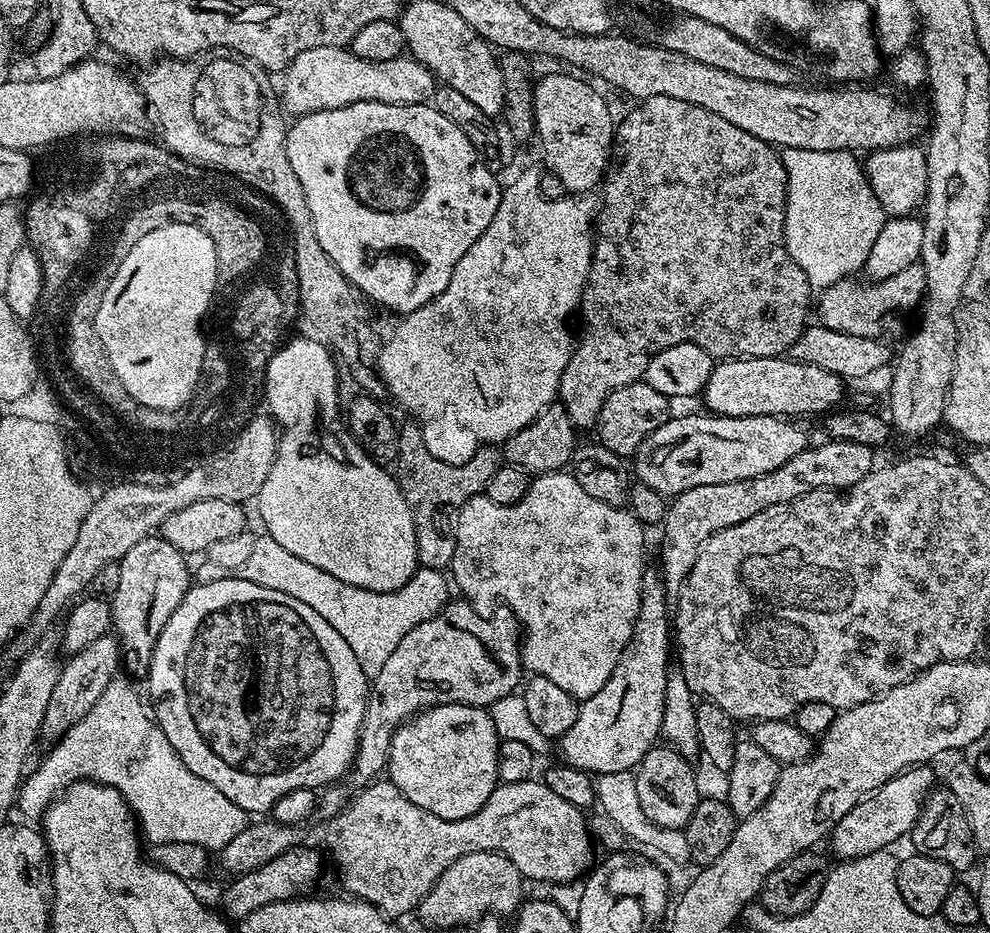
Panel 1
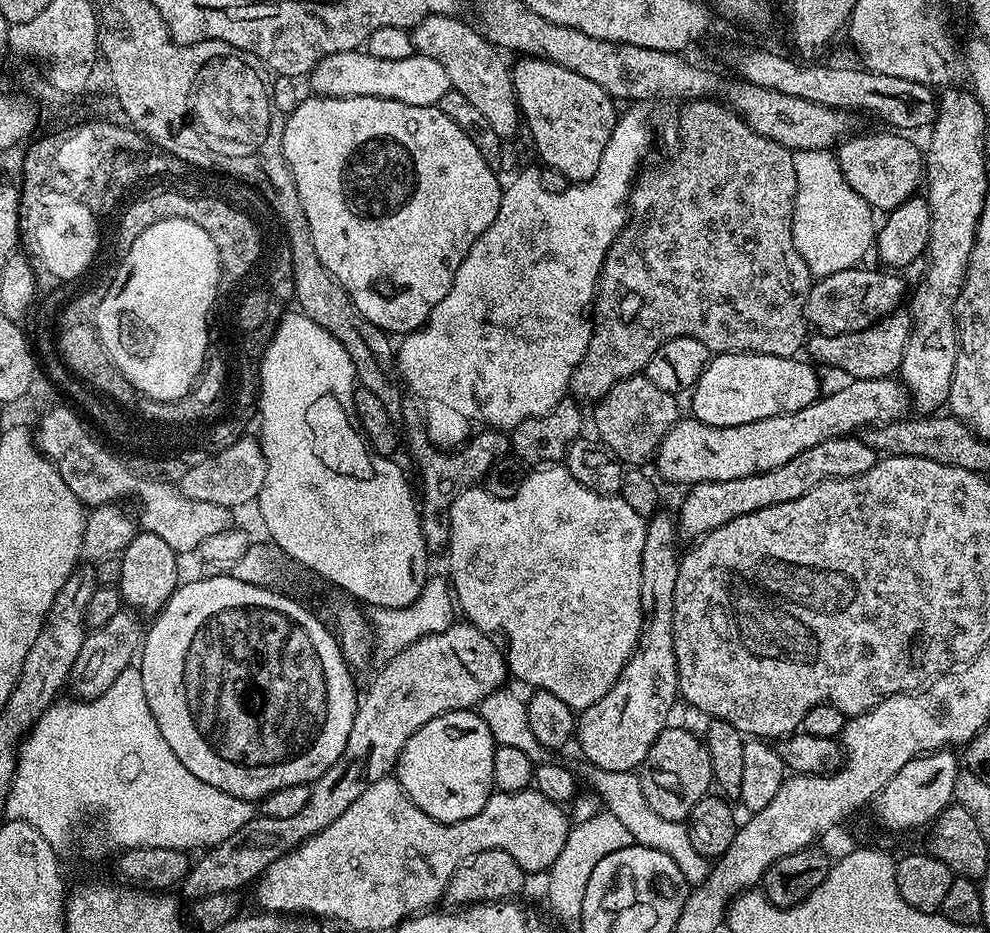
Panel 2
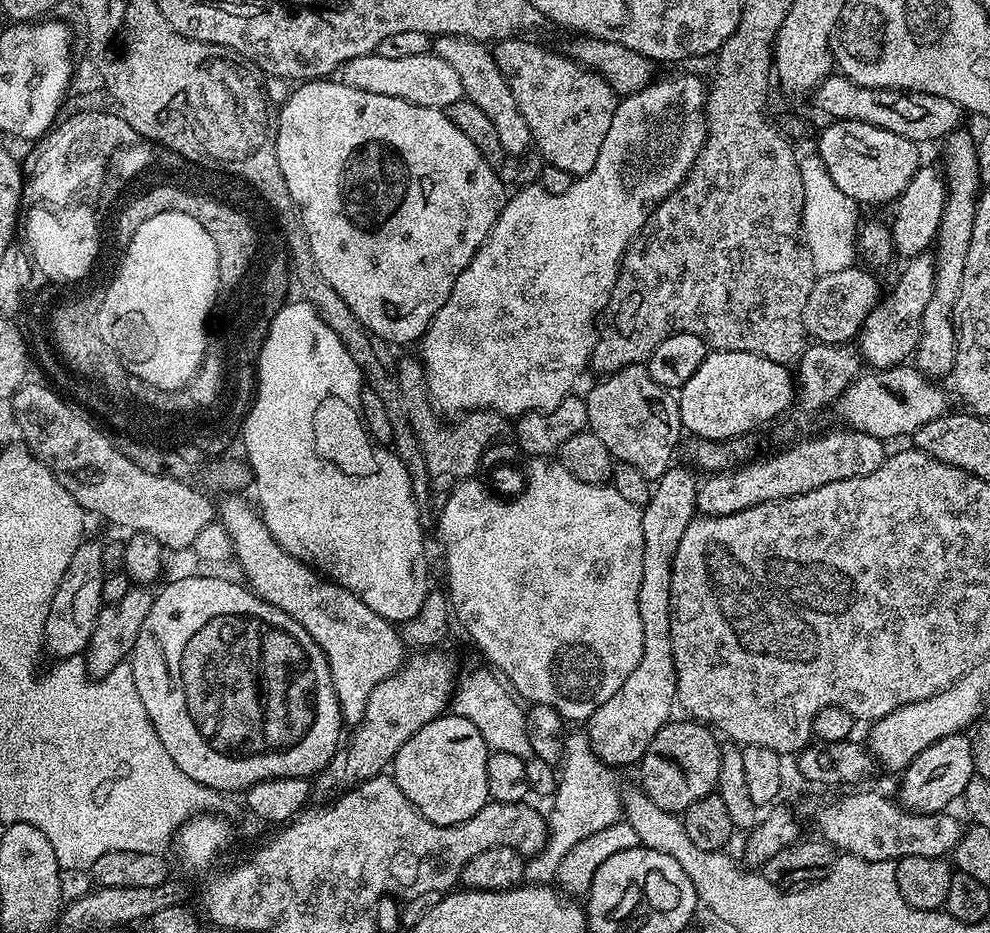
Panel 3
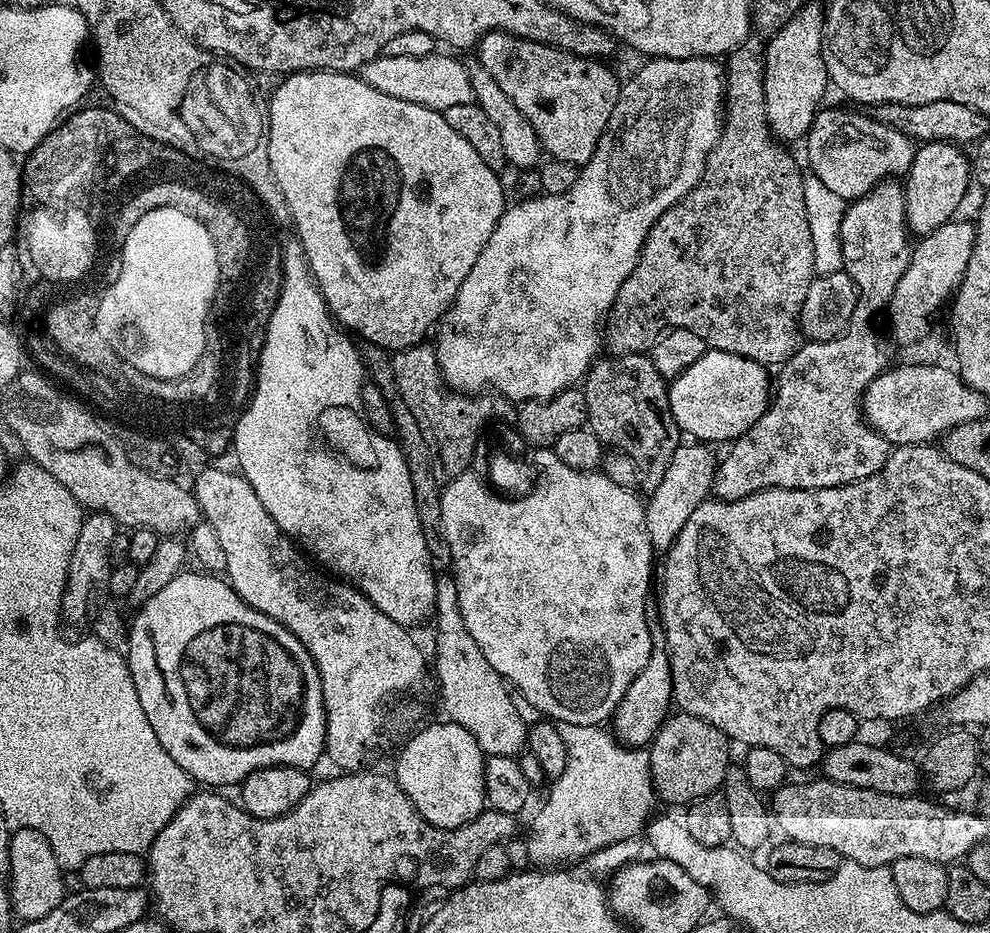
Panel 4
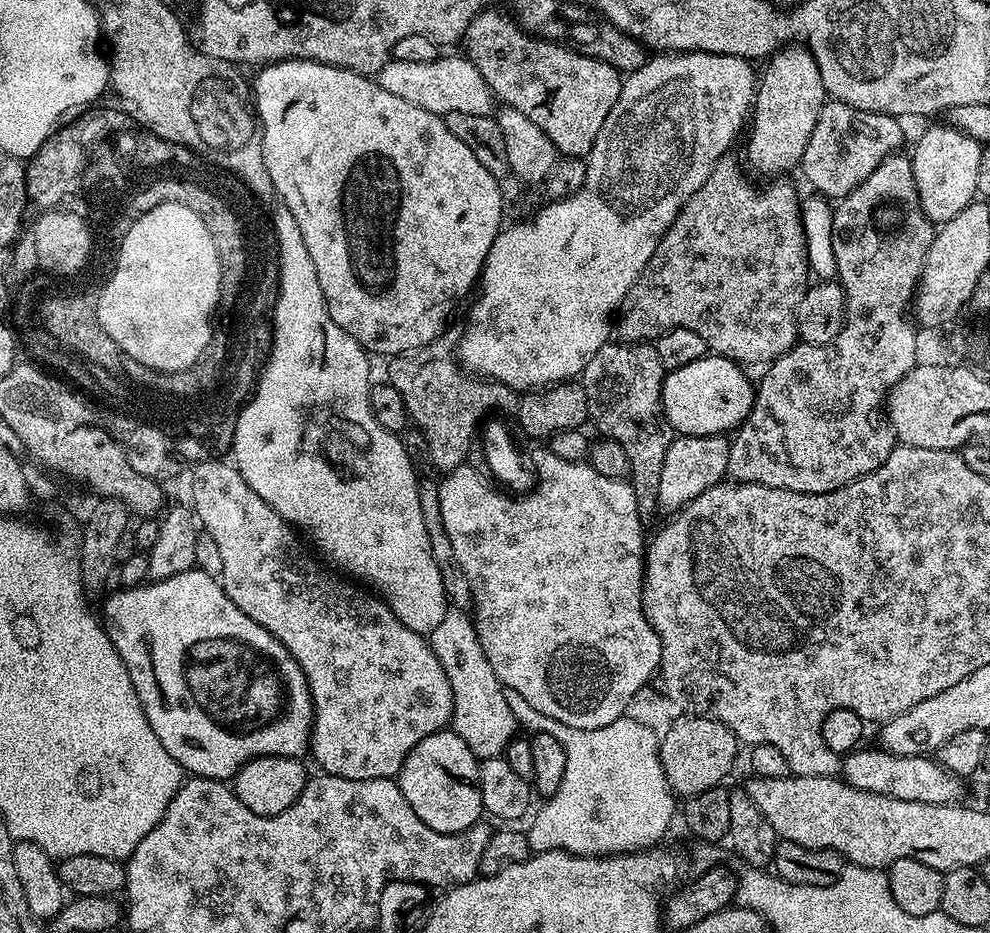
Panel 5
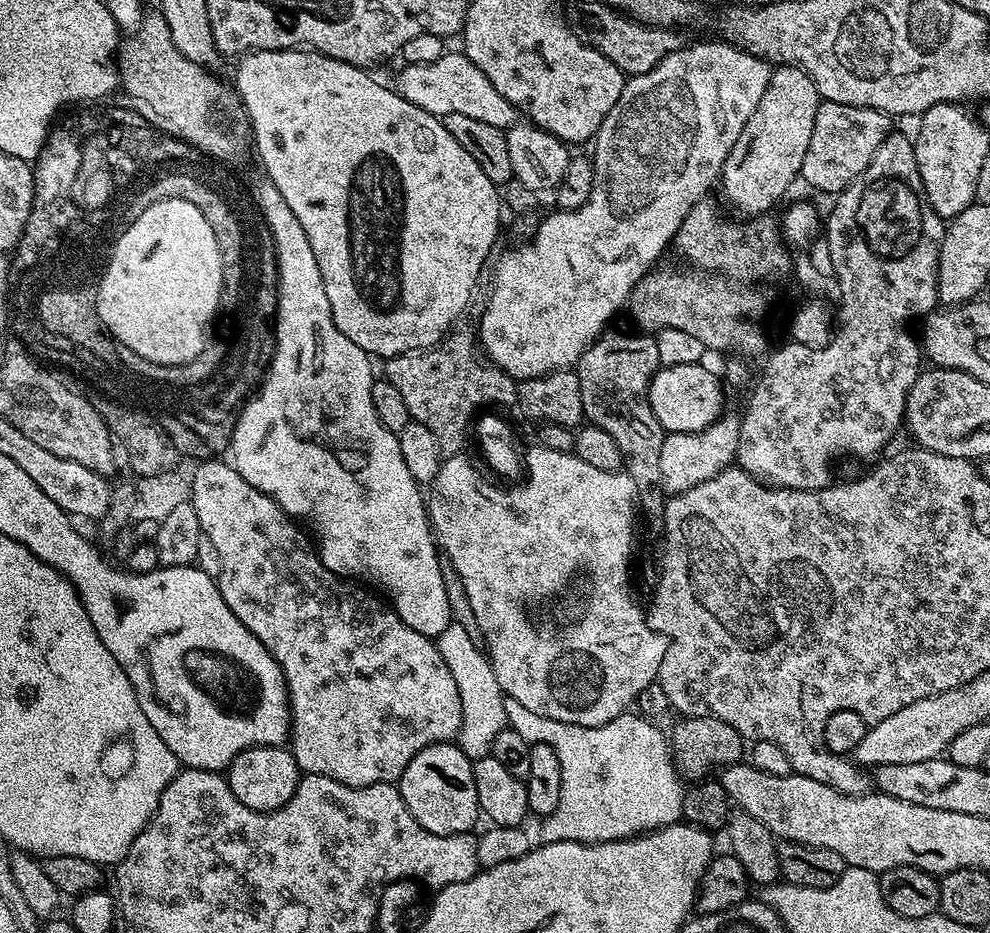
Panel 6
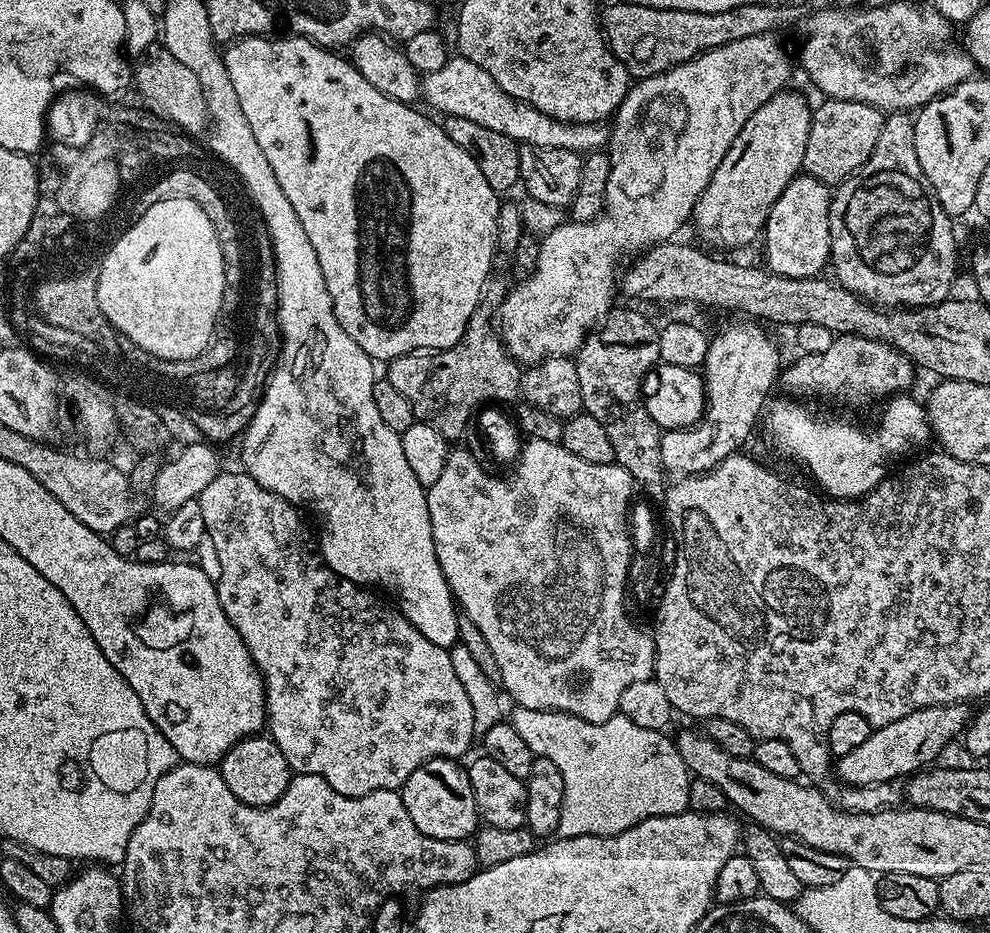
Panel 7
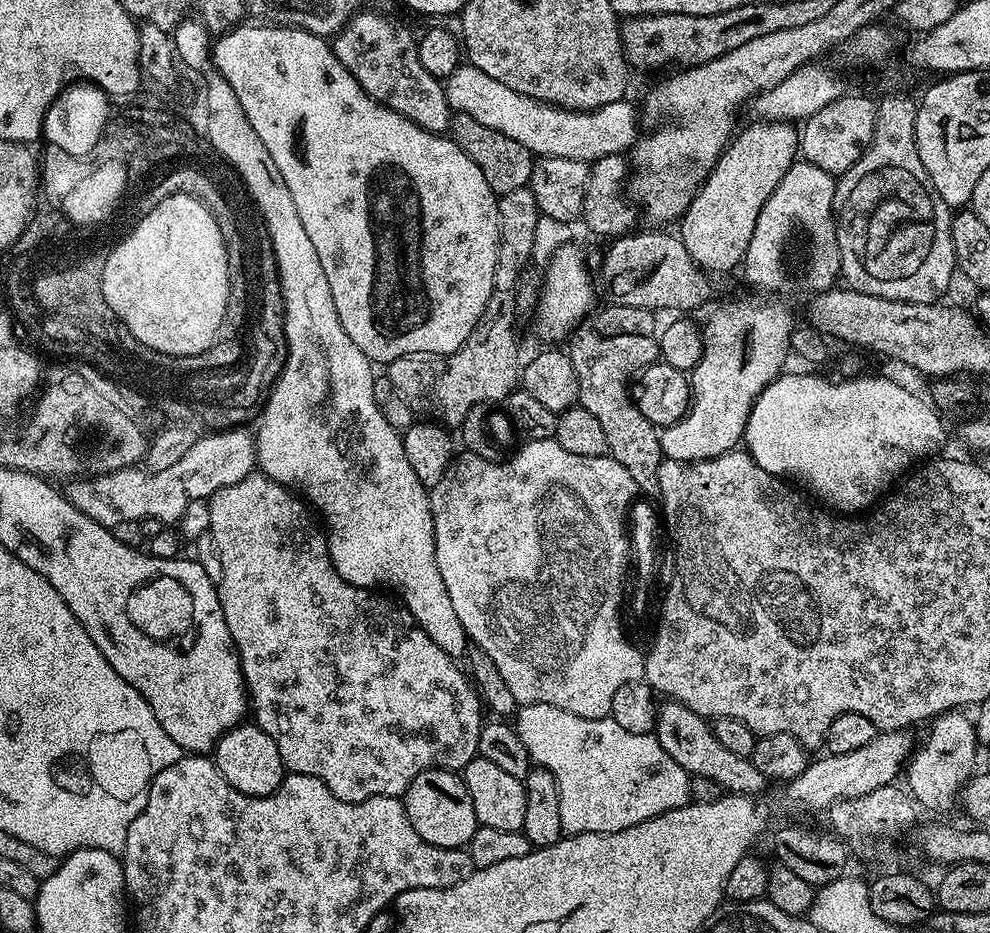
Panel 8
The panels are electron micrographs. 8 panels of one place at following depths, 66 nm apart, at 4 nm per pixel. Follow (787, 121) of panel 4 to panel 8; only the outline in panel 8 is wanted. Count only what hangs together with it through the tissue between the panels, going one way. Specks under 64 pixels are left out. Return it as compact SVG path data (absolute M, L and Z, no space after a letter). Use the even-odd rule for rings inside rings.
M752 122L749 128L742 128L716 159L716 165L696 189L690 206L678 221L680 241L686 246L693 264L709 274L741 267L766 198L774 194L786 170L798 159L800 133L795 123Z

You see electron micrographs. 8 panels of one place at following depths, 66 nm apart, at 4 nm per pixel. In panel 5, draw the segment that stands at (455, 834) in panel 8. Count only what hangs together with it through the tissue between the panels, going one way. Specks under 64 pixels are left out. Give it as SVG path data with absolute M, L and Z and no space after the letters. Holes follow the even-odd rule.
M453 730L435 732L422 738L400 767L398 783L414 814L418 814L430 830L461 832L477 824L484 812L477 756Z

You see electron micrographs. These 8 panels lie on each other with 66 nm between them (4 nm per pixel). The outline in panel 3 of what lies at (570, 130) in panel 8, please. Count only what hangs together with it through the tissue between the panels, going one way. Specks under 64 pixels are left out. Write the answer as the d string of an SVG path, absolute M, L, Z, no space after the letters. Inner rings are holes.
M425 54L418 58L382 58L378 55L350 58L338 70L340 83L354 90L366 90L370 94L386 94L390 98L402 98L418 106L430 106L447 110L463 96L462 82L458 74L450 67L450 62L434 54Z

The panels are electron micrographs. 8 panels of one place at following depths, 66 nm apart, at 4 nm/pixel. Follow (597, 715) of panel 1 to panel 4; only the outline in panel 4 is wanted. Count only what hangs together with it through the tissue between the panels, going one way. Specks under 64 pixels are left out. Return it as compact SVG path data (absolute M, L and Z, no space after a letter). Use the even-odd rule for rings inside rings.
M684 442L674 450L674 458L670 458L670 466L666 466L666 474L662 474L662 482L647 497L644 504L646 518L646 534L652 543L653 553L663 554L674 542L678 530L686 526L690 514L698 510L698 506L709 499L712 483L716 477L718 456L711 452L704 442ZM658 622L651 625L652 629L652 653L646 662L646 666L630 682L630 690L622 698L622 702L610 717L610 728L617 740L629 748L643 749L651 745L652 740L670 715L673 707L672 699L672 671L670 670L670 658L668 650L664 647L664 627Z

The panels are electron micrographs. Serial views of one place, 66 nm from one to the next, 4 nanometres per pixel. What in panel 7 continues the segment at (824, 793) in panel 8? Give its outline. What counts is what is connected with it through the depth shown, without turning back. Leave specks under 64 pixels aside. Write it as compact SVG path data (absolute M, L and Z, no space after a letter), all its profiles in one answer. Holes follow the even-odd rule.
M943 704L930 706L922 710L914 710L914 714L906 714L906 718L898 718L898 722L890 722L881 728L873 728L870 738L862 742L850 754L839 757L834 764L834 772L841 776L848 786L861 788L867 784L892 784L896 779L907 778L929 765L940 756L940 751L963 733L969 719L969 705Z

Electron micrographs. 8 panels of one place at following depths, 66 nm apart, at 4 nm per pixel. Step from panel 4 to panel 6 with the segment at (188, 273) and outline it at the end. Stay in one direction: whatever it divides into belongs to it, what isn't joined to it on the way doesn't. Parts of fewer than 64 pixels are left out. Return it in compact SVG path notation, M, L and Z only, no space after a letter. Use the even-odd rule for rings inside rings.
M162 200L154 202L148 210L144 210L138 215L136 221L126 229L116 244L113 245L111 256L106 261L99 278L99 288L97 290L97 314L103 321L103 327L110 330L112 336L118 338L121 345L128 345L130 350L137 352L142 358L145 356L188 356L188 348L199 348L202 346L200 335L204 331L209 331L210 321L217 313L217 289L223 284L222 258L220 257L214 233L207 225L206 218L201 210L190 202L184 200Z

